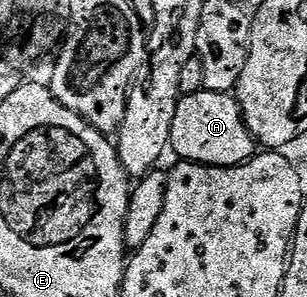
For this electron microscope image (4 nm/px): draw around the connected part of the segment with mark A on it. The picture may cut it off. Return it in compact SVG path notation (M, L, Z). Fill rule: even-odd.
M199 88L195 94L186 92L179 98L176 120L172 122L169 149L175 150L181 161L198 162L202 166L241 166L243 162L249 162L255 157L254 146L256 138L247 126L247 120L242 115L242 105L233 93Z

